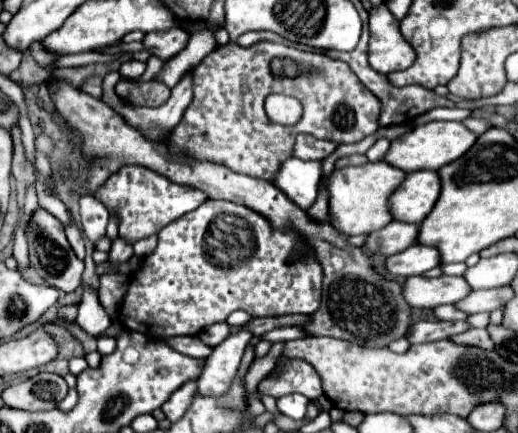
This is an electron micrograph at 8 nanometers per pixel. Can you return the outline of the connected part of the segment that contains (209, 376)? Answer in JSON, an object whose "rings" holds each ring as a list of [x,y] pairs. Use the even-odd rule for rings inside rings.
{"rings":[[[241,329],[213,349],[205,365],[205,373],[197,381],[199,393],[213,393],[217,397],[217,393],[225,393],[225,389],[229,389],[229,381],[233,381],[233,373],[237,373],[243,351],[251,339],[253,335],[247,329]]]}

